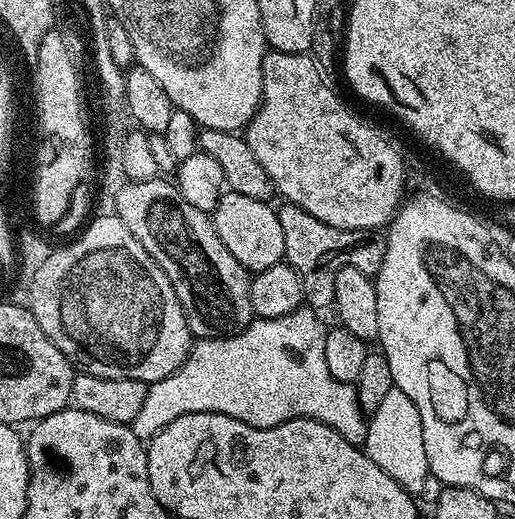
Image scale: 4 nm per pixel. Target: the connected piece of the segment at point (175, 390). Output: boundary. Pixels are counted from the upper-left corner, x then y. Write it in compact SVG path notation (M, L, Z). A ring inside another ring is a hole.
M302 307L291 311L287 315L279 315L275 319L267 319L266 317L256 318L249 322L249 326L246 329L242 329L240 333L233 337L207 337L198 340L190 348L189 357L181 364L180 369L176 369L174 373L167 375L167 379L159 379L149 385L147 399L143 399L143 407L140 409L139 415L135 415L131 426L135 431L135 435L139 440L148 443L152 441L155 435L159 435L159 431L163 431L163 427L167 427L167 423L175 423L175 419L179 419L179 415L184 413L222 413L231 419L239 419L251 427L259 427L260 429L263 427L275 427L279 423L287 423L291 419L310 417L327 427L331 427L335 431L339 431L339 435L343 435L343 439L347 439L351 444L358 447L364 446L367 414L359 403L356 388L347 383L339 383L339 379L335 379L335 375L331 375L331 371L327 371L327 358L323 355L327 325L324 325L317 317L320 316L314 310Z

